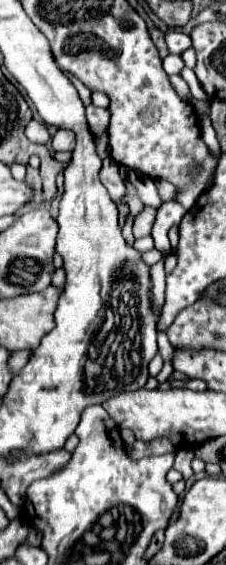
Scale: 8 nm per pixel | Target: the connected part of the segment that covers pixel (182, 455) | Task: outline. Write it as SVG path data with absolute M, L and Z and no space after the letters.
M181 449L175 457L175 469L179 473L183 473L183 479L189 479L193 475L193 469L191 469L191 459L193 459L193 449Z

